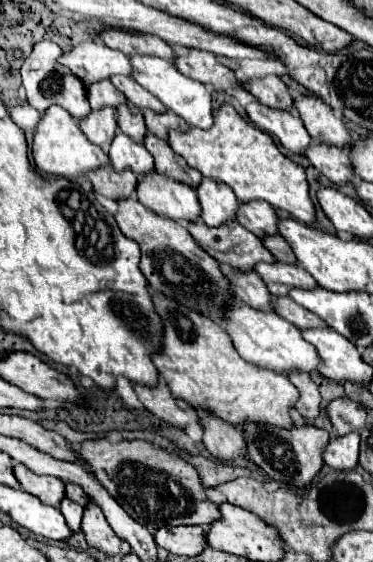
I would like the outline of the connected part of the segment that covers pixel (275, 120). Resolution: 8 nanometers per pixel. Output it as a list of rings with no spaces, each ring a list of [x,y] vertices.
[[[259,101],[249,103],[247,107],[249,119],[263,131],[275,135],[279,143],[297,155],[301,155],[311,145],[311,135],[303,127],[303,121],[297,113],[291,111],[275,111]]]

